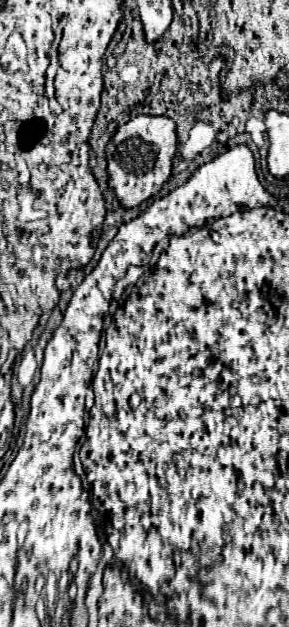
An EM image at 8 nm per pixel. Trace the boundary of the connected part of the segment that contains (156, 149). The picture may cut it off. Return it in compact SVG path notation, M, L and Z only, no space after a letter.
M139 114L127 124L119 126L111 136L105 156L107 156L107 174L109 188L123 208L137 208L147 198L161 192L163 184L171 176L171 160L177 148L175 122L167 116L145 116Z

